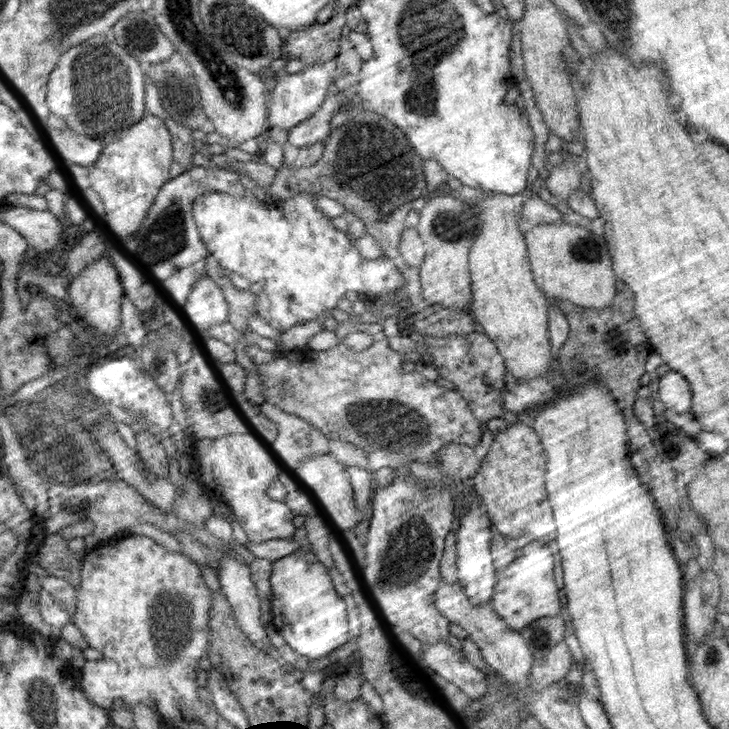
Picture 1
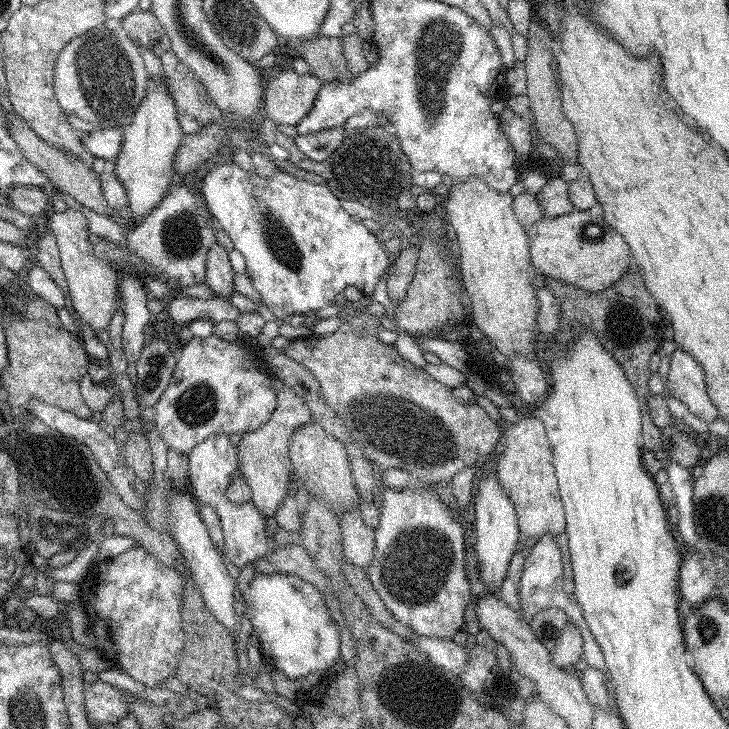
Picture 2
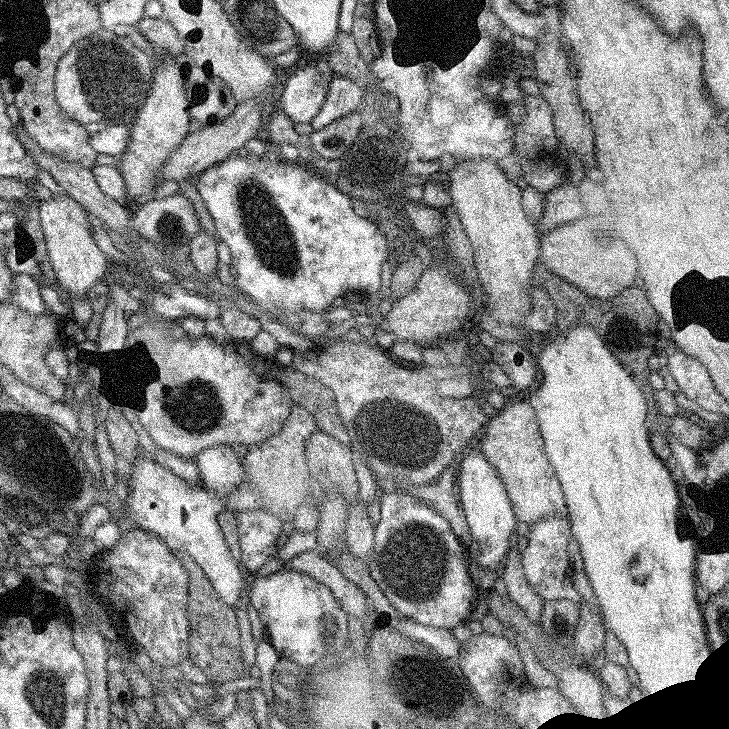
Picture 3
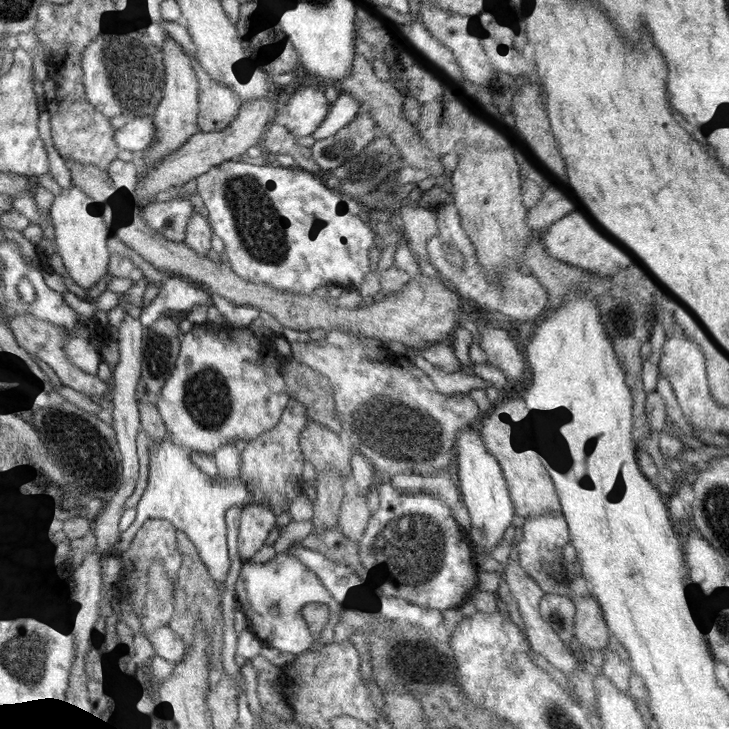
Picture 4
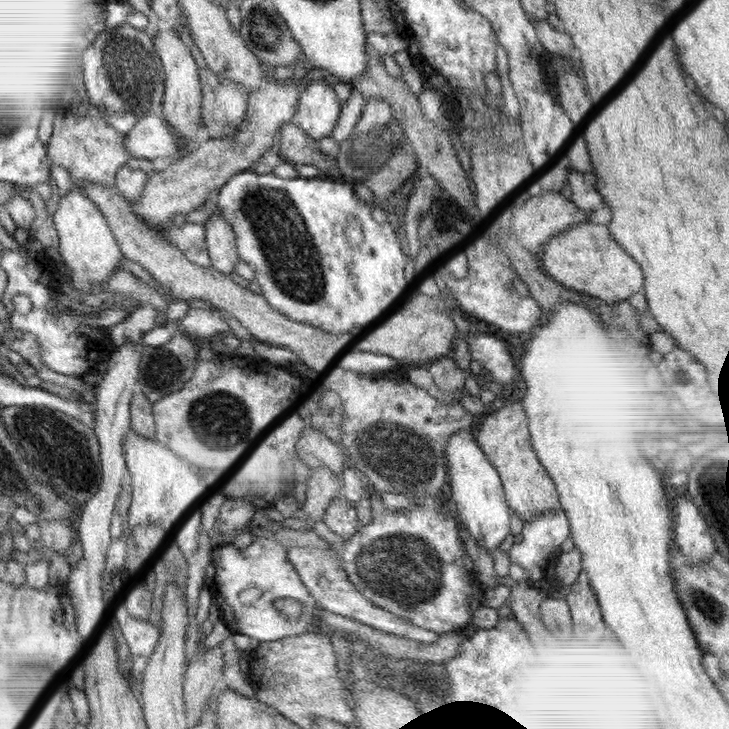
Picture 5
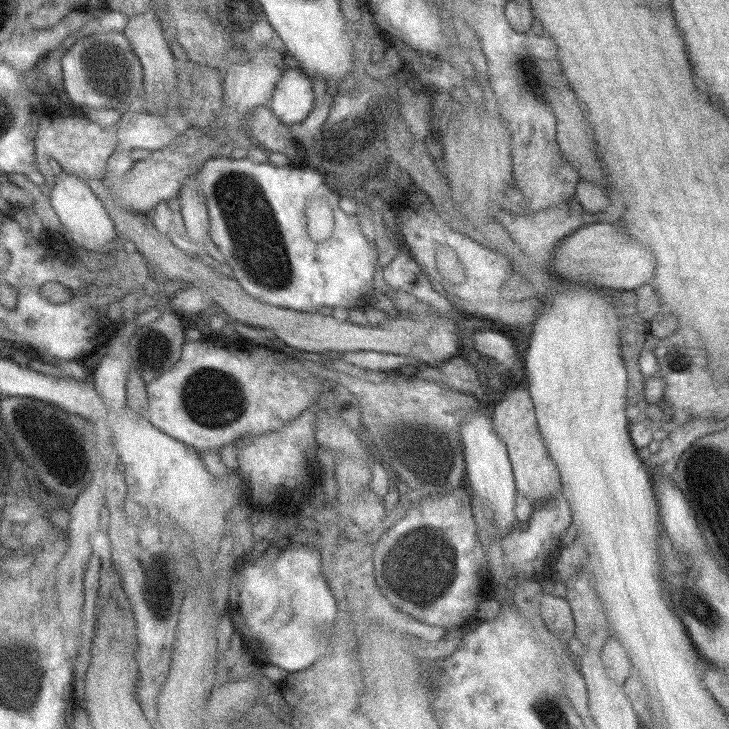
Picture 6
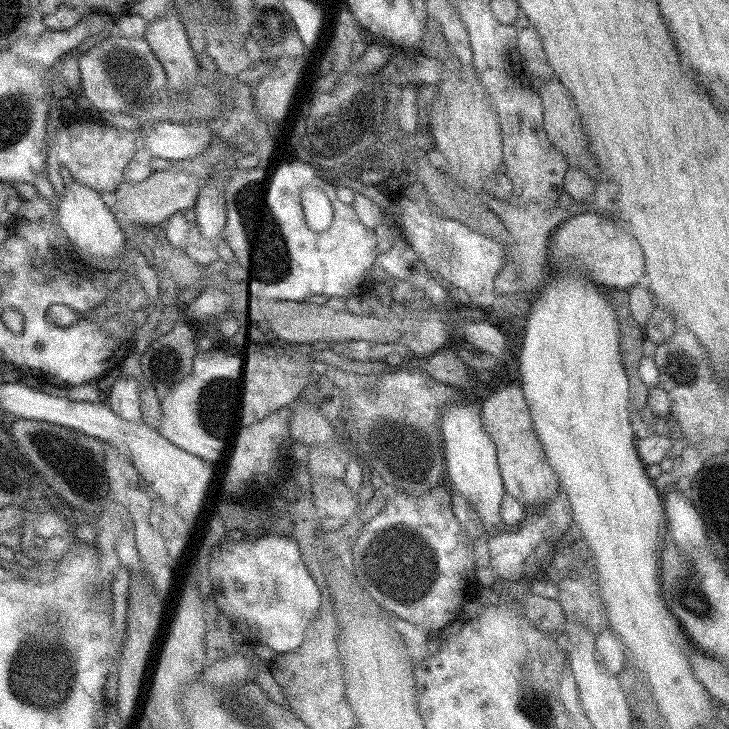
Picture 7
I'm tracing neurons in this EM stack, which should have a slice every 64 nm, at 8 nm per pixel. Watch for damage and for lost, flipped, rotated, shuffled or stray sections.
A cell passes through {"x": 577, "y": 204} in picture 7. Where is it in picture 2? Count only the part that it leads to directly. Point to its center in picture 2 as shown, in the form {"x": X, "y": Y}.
{"x": 554, "y": 196}

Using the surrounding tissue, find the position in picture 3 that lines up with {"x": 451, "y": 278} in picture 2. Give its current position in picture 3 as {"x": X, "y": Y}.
{"x": 461, "y": 275}

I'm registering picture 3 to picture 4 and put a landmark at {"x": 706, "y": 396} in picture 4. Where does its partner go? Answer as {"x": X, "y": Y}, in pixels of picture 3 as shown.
{"x": 717, "y": 392}

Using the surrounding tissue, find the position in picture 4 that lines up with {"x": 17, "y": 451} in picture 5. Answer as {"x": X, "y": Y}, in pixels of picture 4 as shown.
{"x": 46, "y": 456}

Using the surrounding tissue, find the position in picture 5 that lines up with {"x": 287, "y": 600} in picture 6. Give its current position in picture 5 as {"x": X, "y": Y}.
{"x": 259, "y": 578}

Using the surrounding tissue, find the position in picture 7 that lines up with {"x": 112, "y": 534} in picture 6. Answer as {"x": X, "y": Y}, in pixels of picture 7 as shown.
{"x": 139, "y": 546}

